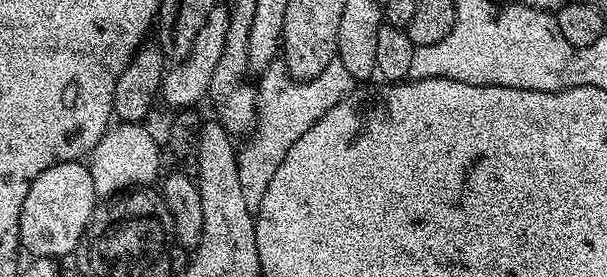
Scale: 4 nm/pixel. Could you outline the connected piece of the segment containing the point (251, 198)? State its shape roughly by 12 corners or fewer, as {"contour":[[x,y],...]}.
{"contour":[[276,58],[237,166],[244,202],[263,200],[293,143],[356,81],[337,60],[298,81]]}

